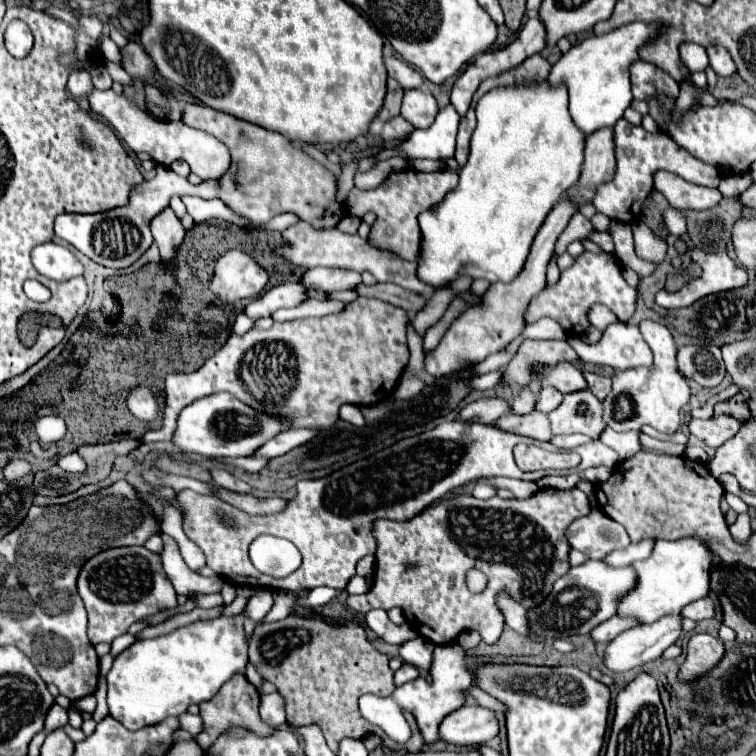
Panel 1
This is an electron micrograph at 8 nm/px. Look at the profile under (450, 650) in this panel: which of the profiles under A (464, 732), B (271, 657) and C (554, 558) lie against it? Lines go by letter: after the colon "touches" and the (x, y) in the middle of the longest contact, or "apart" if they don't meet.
A: touches (444, 717)
B: touches (417, 725)
C: touches (446, 642)

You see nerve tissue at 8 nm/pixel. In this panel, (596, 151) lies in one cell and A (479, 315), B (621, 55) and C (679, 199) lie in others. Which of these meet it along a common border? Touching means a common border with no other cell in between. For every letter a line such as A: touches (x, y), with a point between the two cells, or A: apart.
A: touches (571, 202)
B: touches (599, 128)
C: apart

